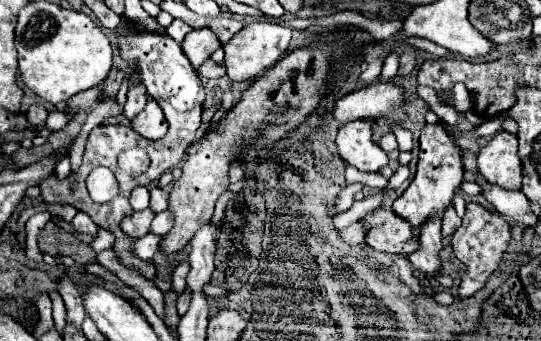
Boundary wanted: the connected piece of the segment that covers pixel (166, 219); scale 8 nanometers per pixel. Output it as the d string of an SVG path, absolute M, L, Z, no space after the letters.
M164 210L160 214L156 214L156 218L152 220L152 226L150 226L150 232L156 232L156 234L166 234L170 228L174 226L174 220L170 216L170 210Z

